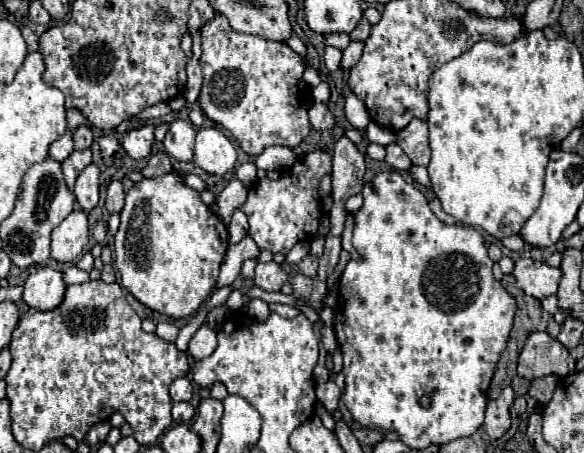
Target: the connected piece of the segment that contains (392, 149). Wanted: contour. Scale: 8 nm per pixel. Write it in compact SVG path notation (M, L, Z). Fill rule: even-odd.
M388 144L388 146L384 146L384 148L386 148L386 158L384 158L384 162L386 162L388 166L392 166L392 168L396 168L396 170L408 170L408 168L412 166L410 158L402 152L402 148L400 148L398 144Z

